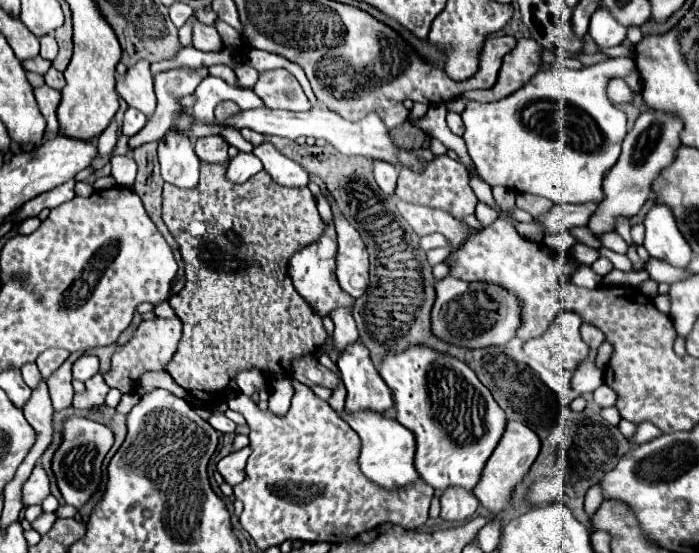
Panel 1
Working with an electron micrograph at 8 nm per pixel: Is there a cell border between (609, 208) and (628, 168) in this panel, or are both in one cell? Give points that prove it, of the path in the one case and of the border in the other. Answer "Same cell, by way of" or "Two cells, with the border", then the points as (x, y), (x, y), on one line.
Same cell, by way of (622, 196)

